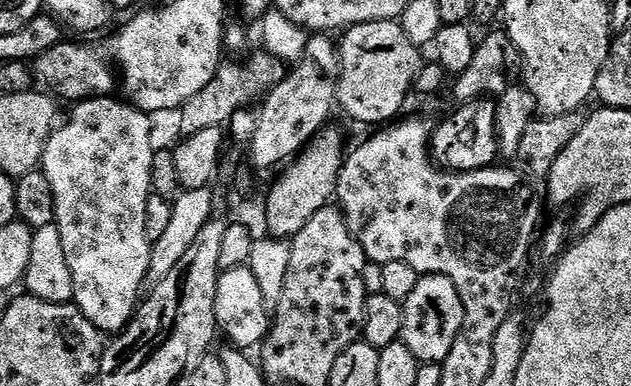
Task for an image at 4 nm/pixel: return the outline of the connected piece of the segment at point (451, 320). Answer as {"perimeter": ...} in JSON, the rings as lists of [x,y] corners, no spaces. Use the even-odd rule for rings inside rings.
{"perimeter":[[[427,273],[418,276],[415,291],[407,295],[401,306],[403,327],[401,342],[411,347],[415,359],[422,363],[443,362],[451,355],[451,347],[455,347],[455,339],[459,339],[459,331],[463,327],[463,299],[459,299],[459,291],[451,279],[443,275]]]}

